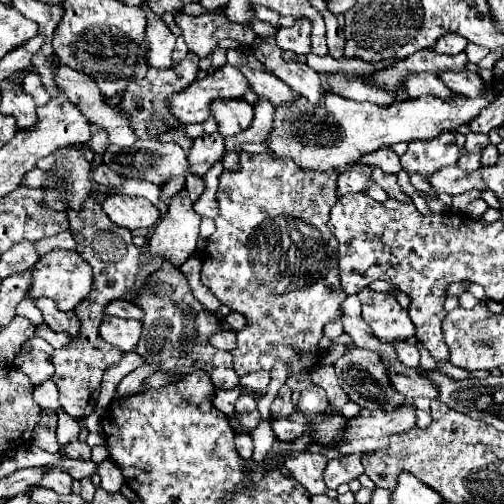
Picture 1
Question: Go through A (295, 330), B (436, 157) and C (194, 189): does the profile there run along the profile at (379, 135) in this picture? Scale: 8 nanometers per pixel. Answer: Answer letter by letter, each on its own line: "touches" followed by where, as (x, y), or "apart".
A: touches (301, 166)
B: touches (433, 136)
C: apart

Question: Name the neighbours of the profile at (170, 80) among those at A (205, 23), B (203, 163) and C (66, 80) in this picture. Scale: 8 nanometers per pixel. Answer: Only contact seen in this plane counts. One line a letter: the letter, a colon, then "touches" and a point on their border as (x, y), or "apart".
A: touches (194, 54)
B: touches (191, 146)
C: touches (127, 121)

